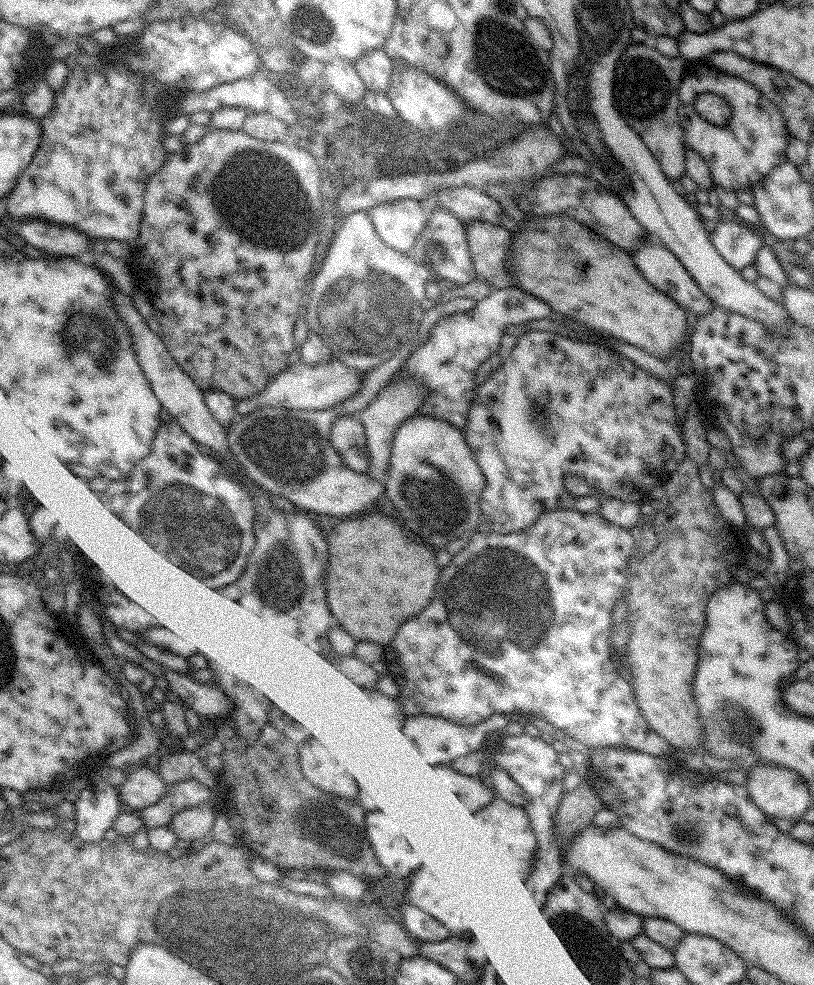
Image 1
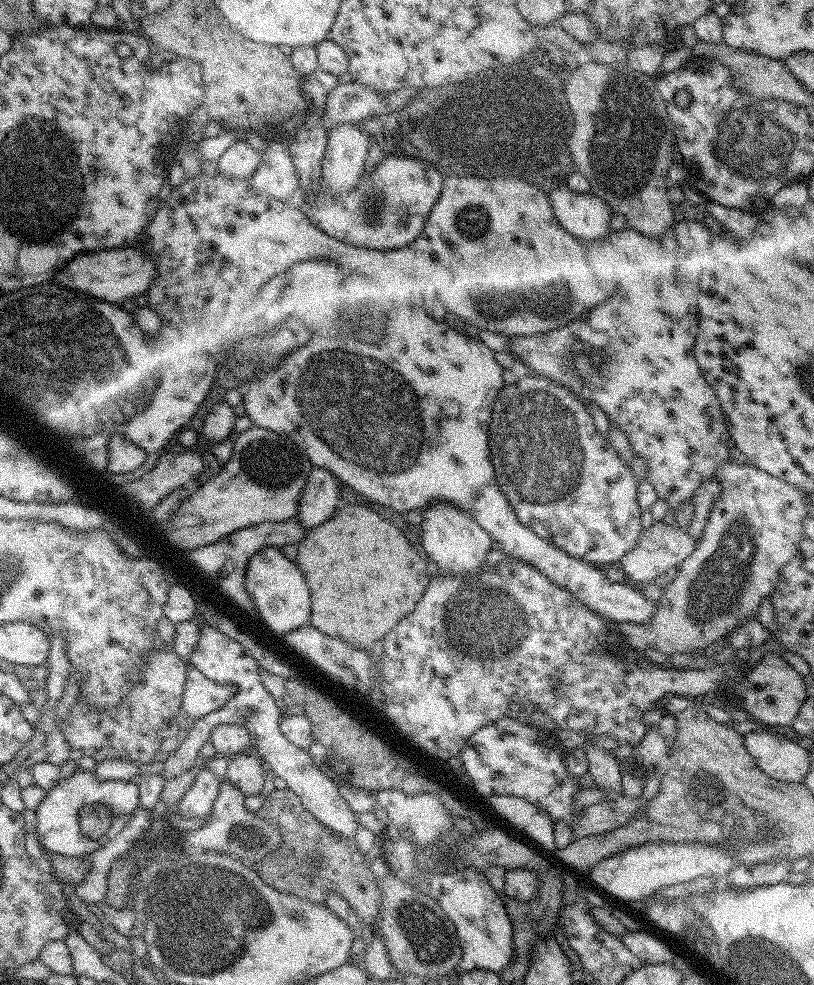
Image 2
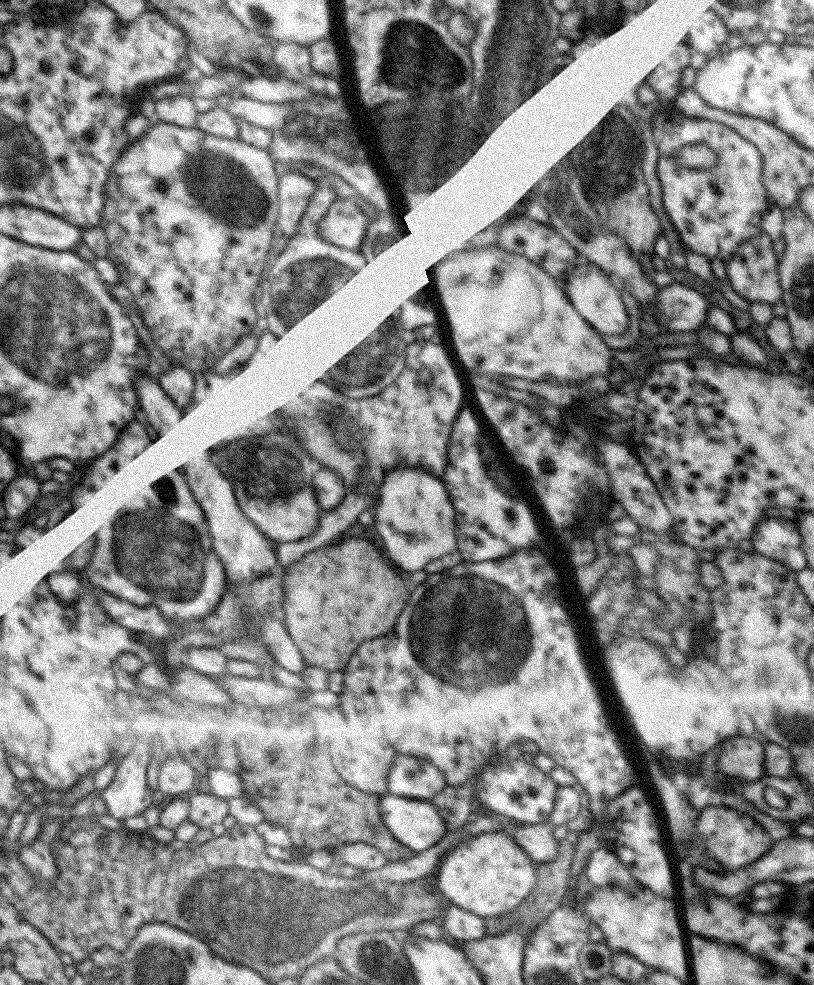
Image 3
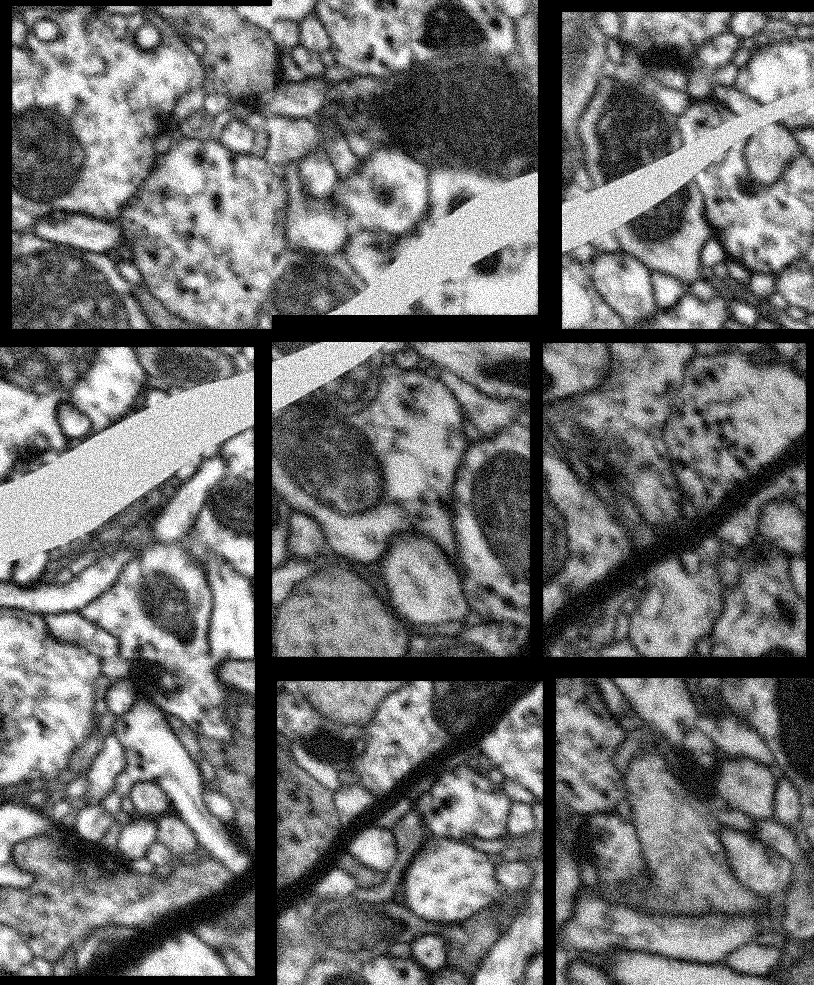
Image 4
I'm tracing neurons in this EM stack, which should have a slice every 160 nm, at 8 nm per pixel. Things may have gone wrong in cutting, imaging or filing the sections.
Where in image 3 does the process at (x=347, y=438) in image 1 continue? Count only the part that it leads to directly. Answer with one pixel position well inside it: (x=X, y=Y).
(x=331, y=489)

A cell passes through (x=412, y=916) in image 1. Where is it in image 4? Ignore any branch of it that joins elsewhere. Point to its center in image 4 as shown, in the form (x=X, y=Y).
(x=429, y=951)

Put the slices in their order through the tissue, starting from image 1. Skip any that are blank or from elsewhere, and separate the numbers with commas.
1, 3, 4, 2

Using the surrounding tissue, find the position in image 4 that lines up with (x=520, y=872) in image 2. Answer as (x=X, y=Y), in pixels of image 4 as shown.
(x=438, y=943)

